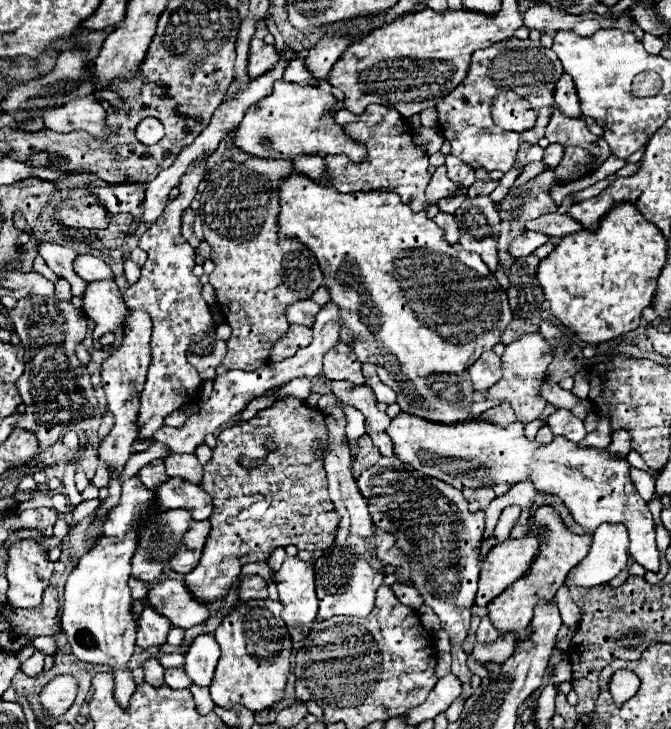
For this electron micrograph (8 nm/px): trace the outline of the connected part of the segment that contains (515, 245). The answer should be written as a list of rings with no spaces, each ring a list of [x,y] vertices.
[[[524,232],[520,234],[518,238],[514,238],[514,242],[508,246],[508,254],[512,258],[522,258],[522,256],[528,256],[532,254],[538,246],[546,244],[550,238],[540,234],[540,232]]]

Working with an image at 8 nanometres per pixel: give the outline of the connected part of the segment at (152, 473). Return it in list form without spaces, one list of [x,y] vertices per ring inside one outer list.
[[[152,460],[150,464],[146,464],[144,468],[138,470],[138,476],[140,476],[140,482],[144,486],[148,486],[150,490],[154,490],[164,480],[168,480],[168,474],[164,470],[164,462],[162,460]]]

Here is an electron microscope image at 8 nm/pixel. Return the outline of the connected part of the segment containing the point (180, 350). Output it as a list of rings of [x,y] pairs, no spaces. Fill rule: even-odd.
[[[198,160],[180,182],[180,194],[176,200],[168,202],[164,214],[142,234],[140,248],[148,252],[148,260],[142,268],[140,280],[130,286],[122,296],[130,310],[146,310],[152,316],[154,330],[152,330],[152,364],[148,368],[148,380],[140,398],[140,438],[150,438],[162,424],[164,416],[178,410],[180,406],[194,400],[196,390],[200,390],[200,376],[194,366],[186,360],[186,348],[196,332],[212,328],[212,314],[208,304],[204,302],[200,290],[200,280],[192,274],[196,252],[194,248],[182,238],[182,214],[190,208],[190,202],[196,196],[198,184],[206,174],[206,160]]]

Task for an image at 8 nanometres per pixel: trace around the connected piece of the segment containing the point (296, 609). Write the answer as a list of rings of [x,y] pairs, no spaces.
[[[298,556],[286,558],[274,576],[274,584],[284,606],[282,618],[294,642],[304,640],[318,614],[318,598],[314,588],[314,564]]]

